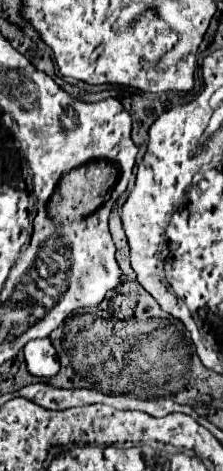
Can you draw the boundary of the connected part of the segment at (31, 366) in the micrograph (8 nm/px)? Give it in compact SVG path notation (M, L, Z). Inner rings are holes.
M35 339L25 345L27 371L35 377L55 377L59 373L59 359L49 339Z

